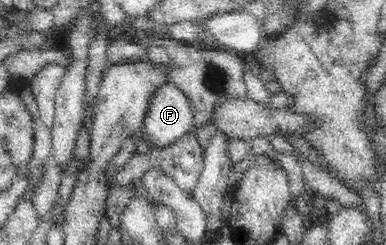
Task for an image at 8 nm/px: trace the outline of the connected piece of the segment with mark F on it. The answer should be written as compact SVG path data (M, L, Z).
M162 83L151 98L143 131L151 146L161 148L196 130L193 104L174 84Z

